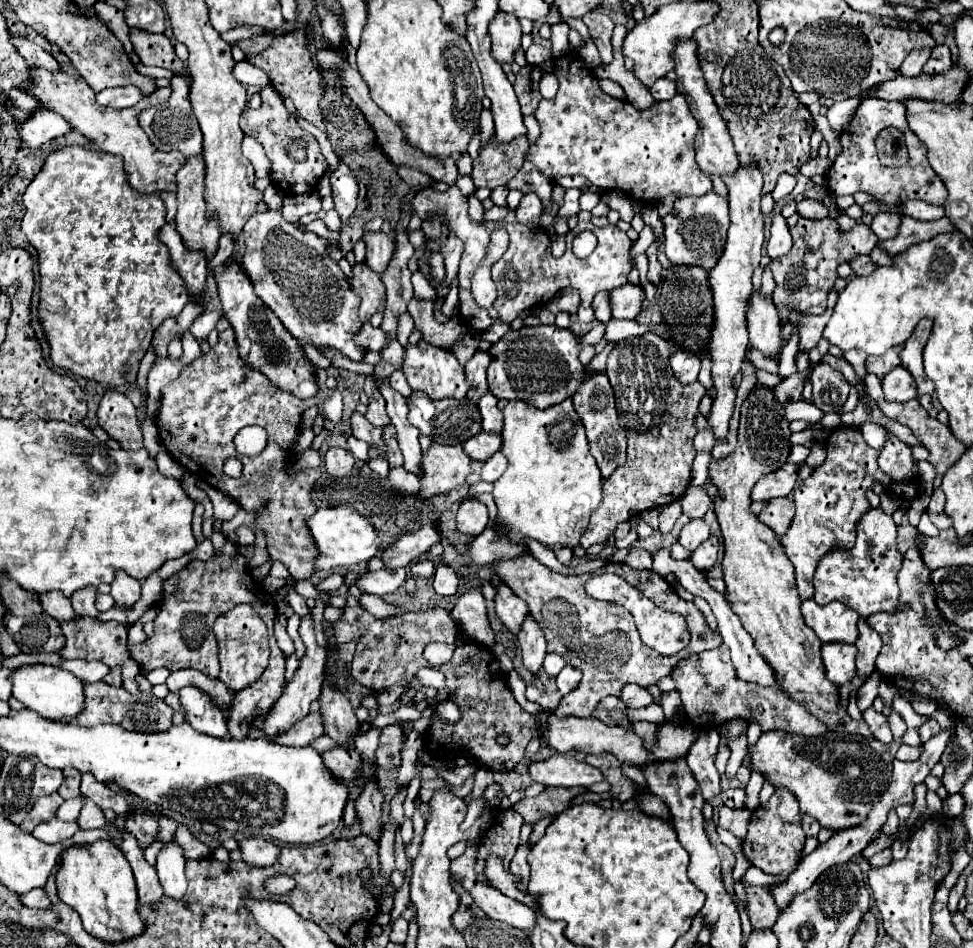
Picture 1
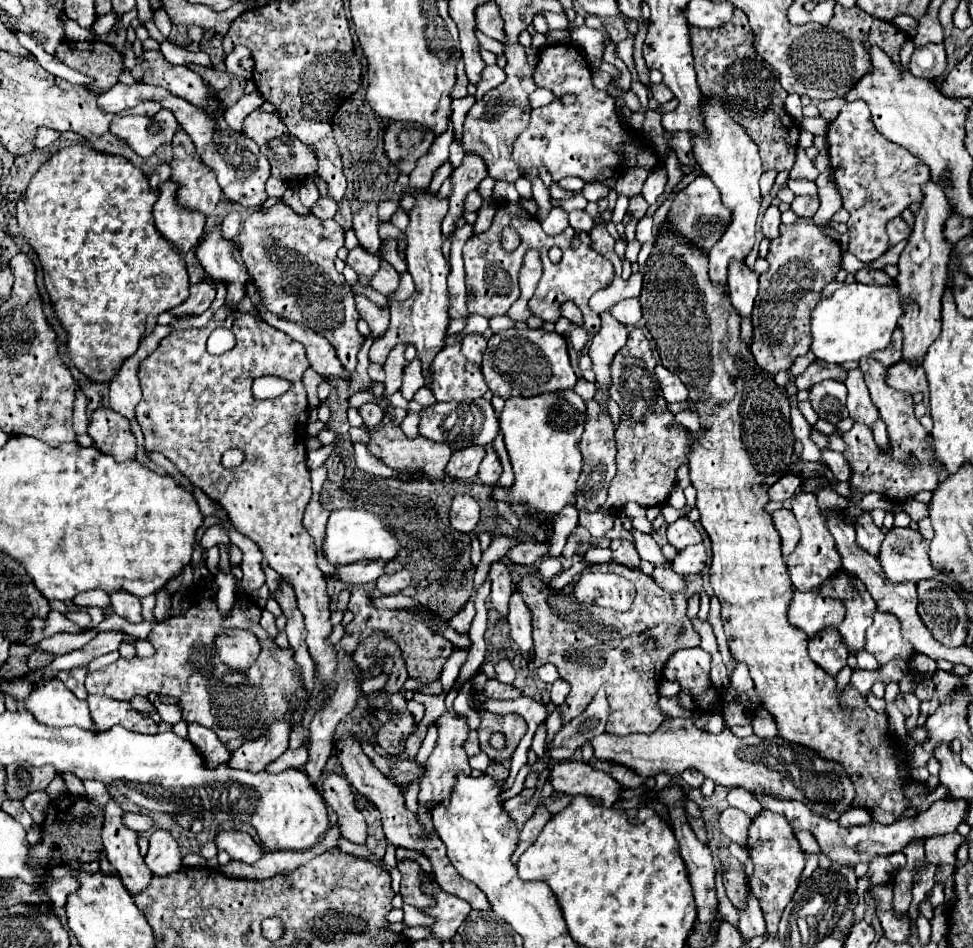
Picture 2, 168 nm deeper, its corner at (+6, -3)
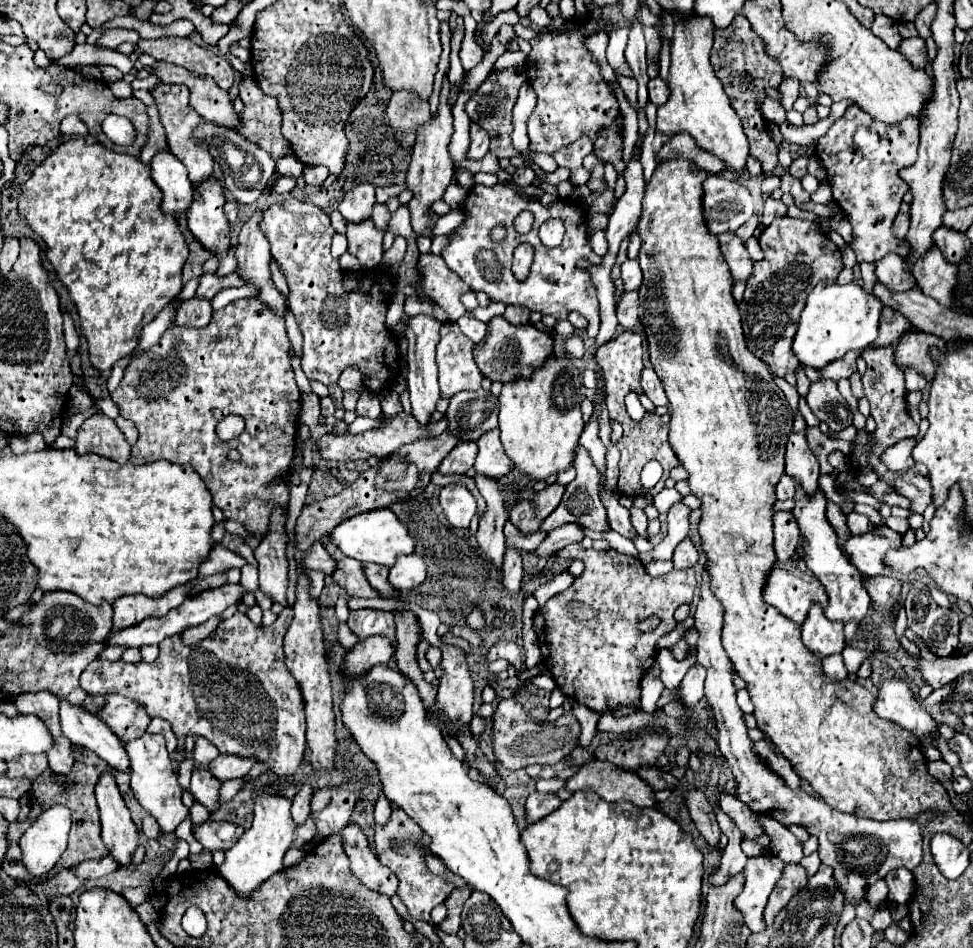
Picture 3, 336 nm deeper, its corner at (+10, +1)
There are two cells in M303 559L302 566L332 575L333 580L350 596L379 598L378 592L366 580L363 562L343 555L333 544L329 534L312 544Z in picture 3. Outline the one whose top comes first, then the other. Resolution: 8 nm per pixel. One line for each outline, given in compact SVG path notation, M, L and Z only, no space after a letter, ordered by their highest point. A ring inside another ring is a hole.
M329 534L322 537L321 544L325 545L333 560L337 561L337 569L332 573L332 578L342 589L352 597L379 598L378 592L366 580L363 562L343 555L333 544Z
M321 541L312 544L312 547L306 551L306 556L302 560L302 566L310 570L318 570L325 575L332 575L337 569L337 561L333 560L333 556L327 552L325 545L321 544Z

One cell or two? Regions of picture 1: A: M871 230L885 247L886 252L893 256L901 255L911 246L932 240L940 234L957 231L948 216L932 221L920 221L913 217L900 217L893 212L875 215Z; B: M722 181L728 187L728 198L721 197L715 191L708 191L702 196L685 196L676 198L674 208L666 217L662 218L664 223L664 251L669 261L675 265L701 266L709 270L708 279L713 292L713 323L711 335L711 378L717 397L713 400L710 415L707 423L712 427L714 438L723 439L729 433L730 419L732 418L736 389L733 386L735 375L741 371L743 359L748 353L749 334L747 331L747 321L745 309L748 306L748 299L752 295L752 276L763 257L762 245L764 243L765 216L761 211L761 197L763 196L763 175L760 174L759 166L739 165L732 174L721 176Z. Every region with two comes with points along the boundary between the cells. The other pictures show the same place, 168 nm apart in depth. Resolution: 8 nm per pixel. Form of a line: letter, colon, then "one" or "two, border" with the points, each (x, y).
A: two, border (901, 217), (897, 234), (881, 242)
B: two, border (727, 199), (730, 221), (724, 238), (723, 250), (710, 270)

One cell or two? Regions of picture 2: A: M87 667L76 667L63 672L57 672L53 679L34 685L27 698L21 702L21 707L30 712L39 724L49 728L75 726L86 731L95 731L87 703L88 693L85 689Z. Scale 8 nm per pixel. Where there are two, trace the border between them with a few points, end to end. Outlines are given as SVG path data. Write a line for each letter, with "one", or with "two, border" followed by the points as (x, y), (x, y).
A: two, border (54, 677), (57, 677), (78, 698), (86, 700)

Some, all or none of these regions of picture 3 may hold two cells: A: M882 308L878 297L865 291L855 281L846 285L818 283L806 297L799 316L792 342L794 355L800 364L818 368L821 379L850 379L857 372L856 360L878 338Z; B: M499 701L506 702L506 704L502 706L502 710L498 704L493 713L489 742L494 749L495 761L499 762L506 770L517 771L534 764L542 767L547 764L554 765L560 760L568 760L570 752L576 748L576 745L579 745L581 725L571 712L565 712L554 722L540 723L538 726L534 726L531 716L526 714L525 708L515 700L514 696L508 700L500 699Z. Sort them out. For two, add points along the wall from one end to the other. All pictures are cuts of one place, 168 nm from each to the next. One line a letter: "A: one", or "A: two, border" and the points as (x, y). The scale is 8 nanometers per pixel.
A: two, border (862, 351), (850, 350), (840, 358), (830, 361), (819, 369)
B: one

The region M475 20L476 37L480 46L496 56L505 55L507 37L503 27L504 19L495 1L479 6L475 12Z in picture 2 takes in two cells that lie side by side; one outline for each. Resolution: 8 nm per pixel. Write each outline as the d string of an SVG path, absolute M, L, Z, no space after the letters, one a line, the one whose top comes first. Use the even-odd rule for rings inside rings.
M495 1L479 6L475 12L475 20L477 22L477 28L482 34L493 40L498 40L503 45L506 44L506 31L504 31L503 27L504 19L502 19L502 15Z
M476 28L476 37L478 38L482 48L493 52L496 56L505 55L505 45L498 42L498 40L493 40L492 38L485 36L485 34L482 34L478 28Z

